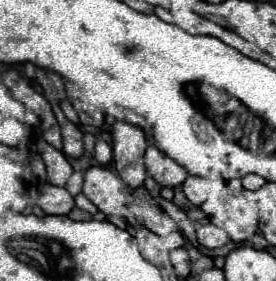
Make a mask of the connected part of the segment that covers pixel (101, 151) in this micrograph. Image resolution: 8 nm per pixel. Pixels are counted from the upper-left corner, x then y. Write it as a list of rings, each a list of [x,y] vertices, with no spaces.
[[[99,140],[99,142],[97,142],[97,146],[95,146],[95,156],[97,156],[99,164],[107,166],[107,164],[113,160],[113,150],[111,150],[111,144],[107,144],[107,142]]]

